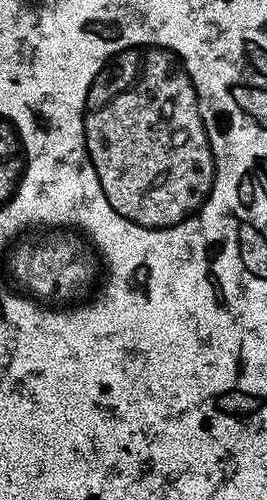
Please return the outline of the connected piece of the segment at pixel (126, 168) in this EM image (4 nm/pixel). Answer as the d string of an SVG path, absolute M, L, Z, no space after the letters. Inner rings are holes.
M153 68L153 76L137 76L137 80L129 80L129 84L125 84L125 80L121 80L121 88L117 88L117 92L113 92L113 108L109 108L109 104L101 104L101 132L97 132L97 144L93 144L93 164L97 164L97 168L101 168L101 172L105 172L105 176L109 176L109 172L113 172L113 184L109 184L109 180L97 180L97 188L101 188L101 196L105 196L105 204L109 204L109 208L113 208L113 212L117 212L117 208L121 208L121 204L125 204L125 196L137 196L137 200L133 200L133 204L137 204L137 208L129 208L129 212L125 212L125 208L121 208L121 216L125 216L125 220L129 220L129 224L137 224L137 228L145 228L145 232L153 232L153 220L157 220L157 224L185 224L201 208L201 203L209 197L209 191L213 188L215 171L213 155L207 138L207 130L203 126L203 118L199 114L199 102L189 95L192 90L193 83L189 76L169 76L169 68L161 68L161 76L157 76L157 68ZM117 188L121 188L121 204L117 204Z

